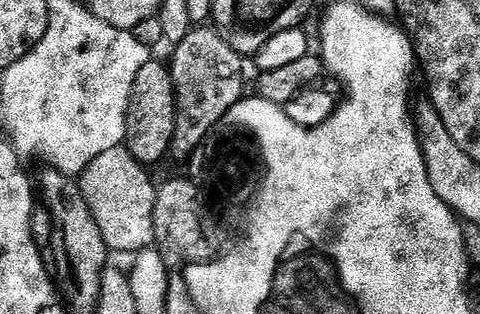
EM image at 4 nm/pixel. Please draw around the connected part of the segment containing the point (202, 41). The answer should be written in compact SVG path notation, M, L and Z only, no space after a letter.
M192 28L185 40L174 43L173 50L175 55L169 61L169 69L175 89L175 131L170 153L187 160L198 151L195 150L198 146L200 149L206 143L208 134L221 120L221 116L225 116L229 108L244 101L245 58L215 28Z

